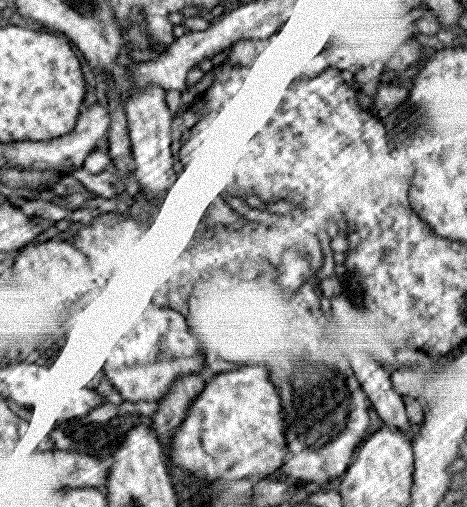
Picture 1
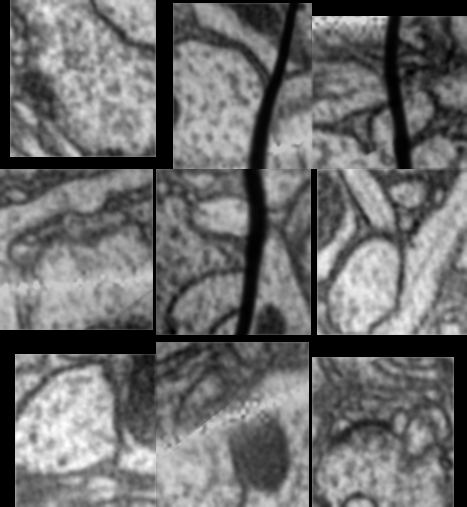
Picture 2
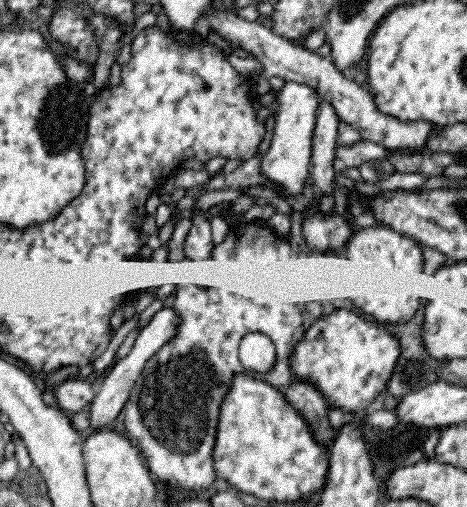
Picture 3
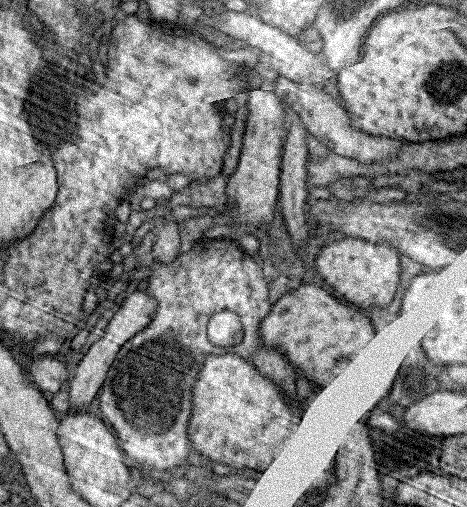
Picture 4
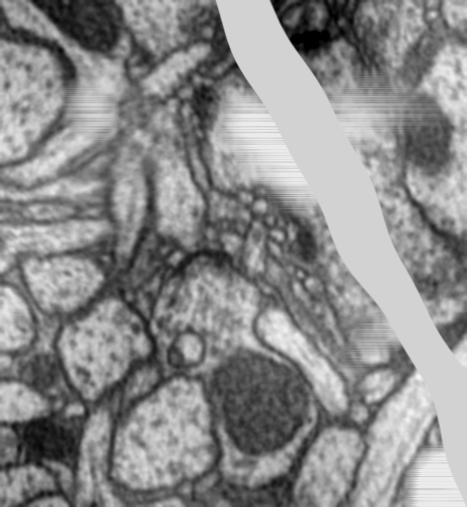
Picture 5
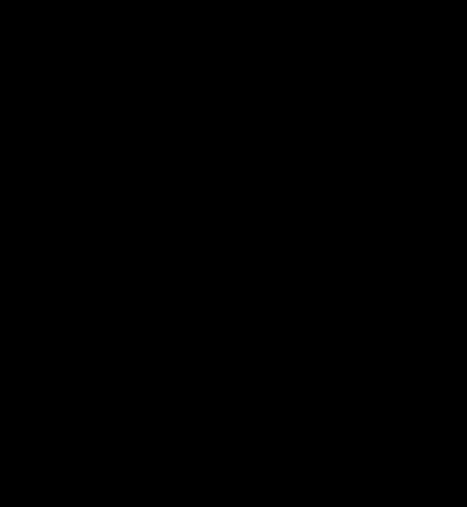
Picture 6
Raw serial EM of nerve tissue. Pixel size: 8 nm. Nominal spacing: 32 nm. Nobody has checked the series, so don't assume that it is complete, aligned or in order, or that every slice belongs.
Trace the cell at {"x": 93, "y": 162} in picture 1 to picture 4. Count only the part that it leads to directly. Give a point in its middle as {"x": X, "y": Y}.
{"x": 316, "y": 151}

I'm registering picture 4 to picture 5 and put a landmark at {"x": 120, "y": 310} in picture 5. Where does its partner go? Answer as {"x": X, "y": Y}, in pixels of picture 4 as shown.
{"x": 302, "y": 294}

